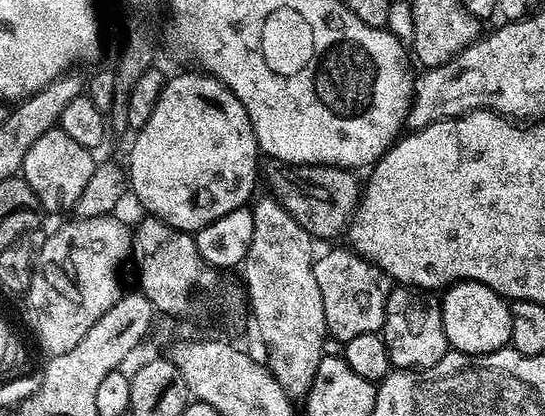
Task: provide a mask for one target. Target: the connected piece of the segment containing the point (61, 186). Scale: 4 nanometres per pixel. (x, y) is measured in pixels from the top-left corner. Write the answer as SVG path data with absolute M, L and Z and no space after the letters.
M58 127L45 131L45 135L41 135L37 143L33 143L29 155L25 155L21 177L33 191L44 214L63 213L66 209L67 212L74 210L95 170L95 156L92 150L81 147L81 143L69 139L69 135L65 135L65 131Z

